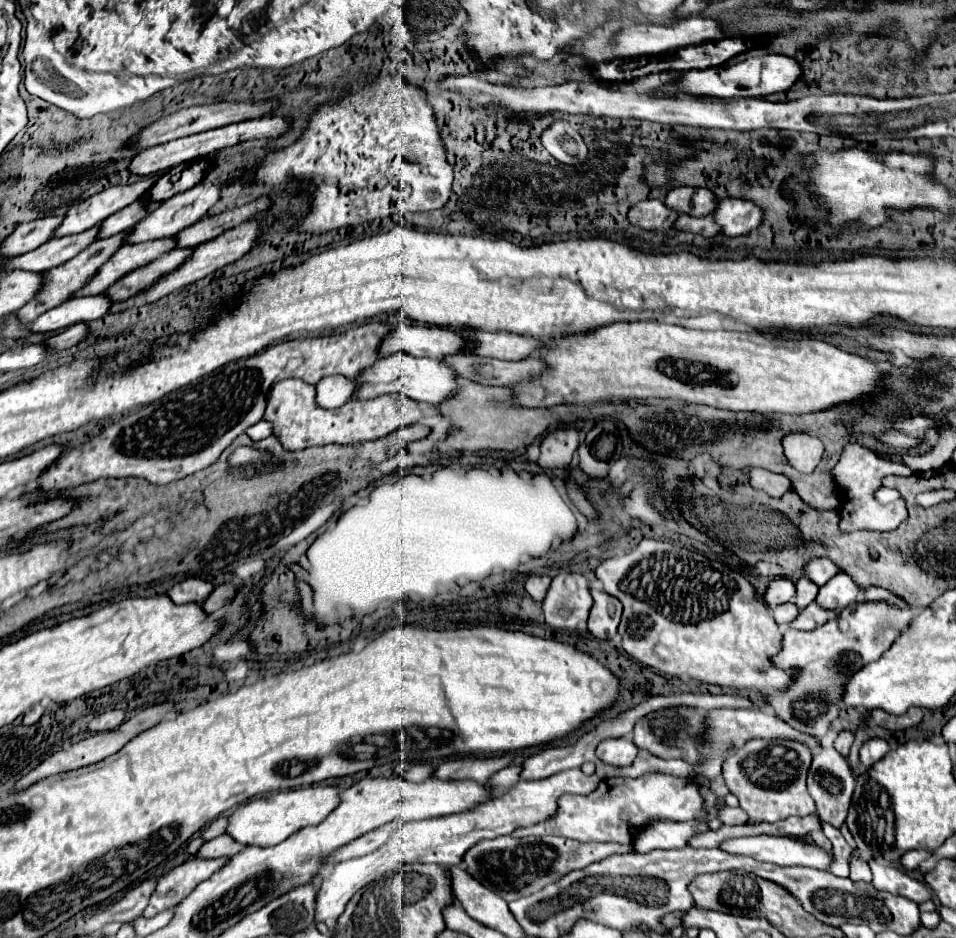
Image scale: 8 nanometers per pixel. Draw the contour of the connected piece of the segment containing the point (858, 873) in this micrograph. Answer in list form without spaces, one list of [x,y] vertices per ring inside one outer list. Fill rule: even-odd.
[[[852,855],[850,859],[850,879],[852,881],[872,881],[872,873],[870,873],[870,867],[864,859],[860,859],[860,855]]]

